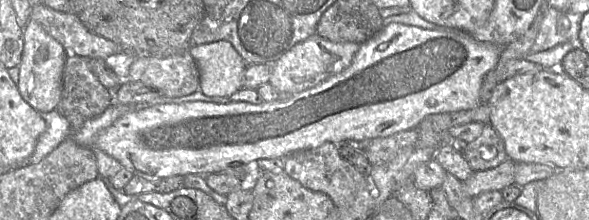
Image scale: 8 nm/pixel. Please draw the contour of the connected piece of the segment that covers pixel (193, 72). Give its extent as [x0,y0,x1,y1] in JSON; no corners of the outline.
[128,50,200,97]

